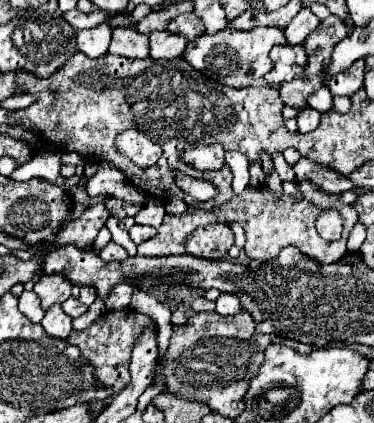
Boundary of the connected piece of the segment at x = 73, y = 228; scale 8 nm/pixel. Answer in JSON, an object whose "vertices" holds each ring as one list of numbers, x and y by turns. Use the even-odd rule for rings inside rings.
{"vertices":[[103,202,87,206,79,218,71,220,57,234,57,242,53,242,53,246,61,246,61,244,73,244,79,248,91,246,95,242,99,230,105,226,107,218,109,218,109,212,107,212]]}

